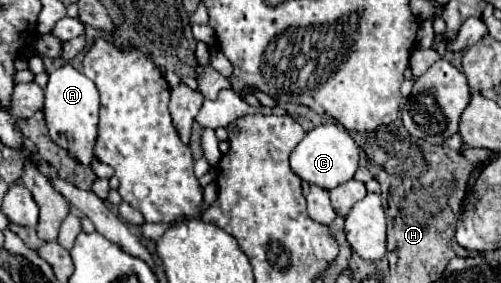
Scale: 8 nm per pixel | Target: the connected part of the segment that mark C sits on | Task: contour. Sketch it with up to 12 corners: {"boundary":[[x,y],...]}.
{"boundary":[[335,123],[309,131],[291,153],[305,183],[353,179],[359,149]]}

